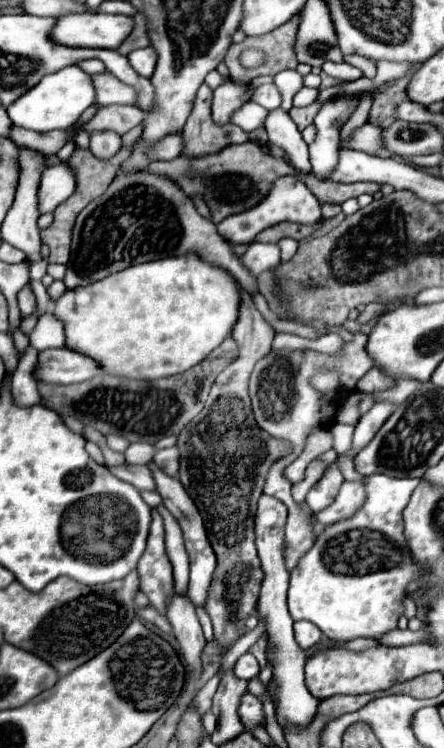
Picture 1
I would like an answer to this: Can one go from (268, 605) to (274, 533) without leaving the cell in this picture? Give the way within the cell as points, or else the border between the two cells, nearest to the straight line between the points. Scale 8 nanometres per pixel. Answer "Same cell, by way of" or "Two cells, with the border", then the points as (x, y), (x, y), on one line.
Same cell, by way of (268, 563)

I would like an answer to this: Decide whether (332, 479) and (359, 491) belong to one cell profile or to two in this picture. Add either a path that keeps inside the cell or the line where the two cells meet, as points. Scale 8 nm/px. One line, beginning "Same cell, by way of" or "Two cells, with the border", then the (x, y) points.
Two cells, with the border (315, 516), (317, 515), (317, 512), (327, 509), (335, 501), (335, 496), (338, 496), (339, 488), (343, 485), (343, 482), (345, 480)

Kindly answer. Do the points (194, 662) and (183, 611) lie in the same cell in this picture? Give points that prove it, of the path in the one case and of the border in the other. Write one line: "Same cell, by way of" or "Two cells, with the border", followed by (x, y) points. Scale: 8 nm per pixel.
Same cell, by way of (192, 637)

